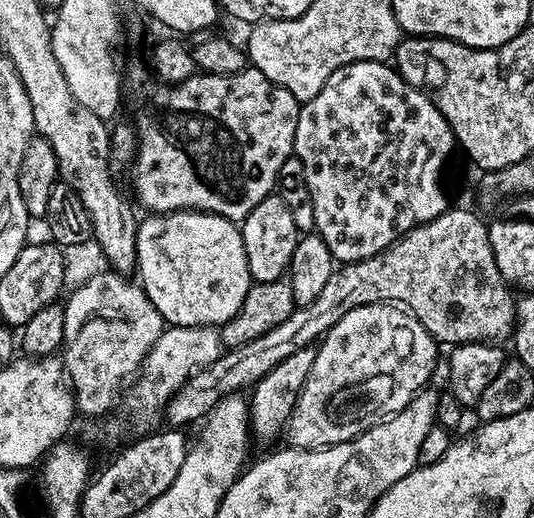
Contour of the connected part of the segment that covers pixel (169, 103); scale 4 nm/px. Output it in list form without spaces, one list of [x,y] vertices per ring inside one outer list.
[[[136,65],[129,73],[128,70],[126,73],[127,88],[129,85],[136,92],[136,121],[134,120],[137,140],[136,158],[133,159],[130,166],[130,178],[132,177],[132,189],[136,192],[141,207],[148,209],[144,211],[149,214],[178,213],[182,209],[194,209],[202,213],[217,213],[218,216],[225,217],[227,221],[243,222],[244,217],[250,215],[250,211],[254,211],[254,207],[258,207],[258,203],[262,203],[262,199],[266,199],[275,190],[276,176],[282,163],[286,163],[286,159],[293,156],[294,135],[298,127],[301,102],[296,101],[294,95],[290,95],[290,91],[270,83],[270,79],[266,79],[266,75],[262,75],[262,71],[251,67],[244,68],[241,73],[235,73],[233,77],[197,72],[190,79],[177,85],[157,84],[155,86],[157,89],[144,89],[148,77],[150,81],[149,70],[145,66],[144,69],[142,66]]]

